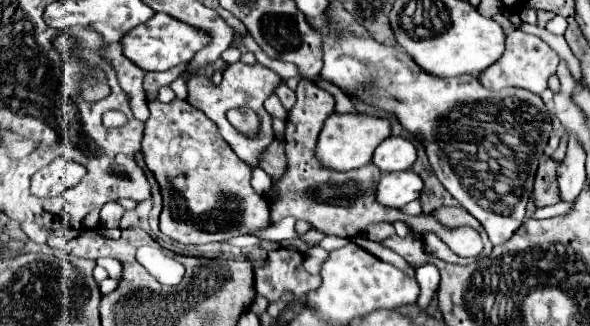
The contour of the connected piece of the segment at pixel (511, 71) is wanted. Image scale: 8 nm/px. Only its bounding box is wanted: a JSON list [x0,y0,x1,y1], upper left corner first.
[478,30,560,94]

